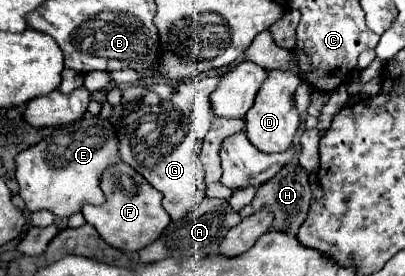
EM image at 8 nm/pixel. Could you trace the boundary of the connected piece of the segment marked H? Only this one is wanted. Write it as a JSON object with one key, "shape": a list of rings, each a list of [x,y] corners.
{"shape":[[[294,158],[290,164],[286,164],[274,178],[270,178],[268,182],[264,182],[254,200],[252,200],[252,206],[254,210],[260,210],[262,206],[266,206],[268,210],[274,212],[274,224],[272,224],[272,230],[284,230],[288,234],[296,234],[300,224],[304,222],[306,218],[306,212],[308,212],[308,206],[310,206],[310,200],[312,200],[312,194],[310,194],[310,186],[308,186],[308,174],[306,170],[298,164],[298,160]]]}

